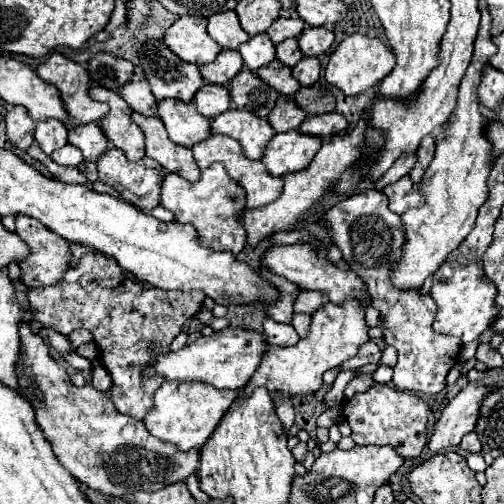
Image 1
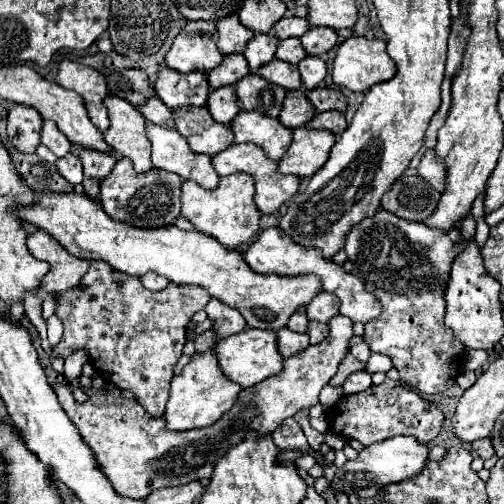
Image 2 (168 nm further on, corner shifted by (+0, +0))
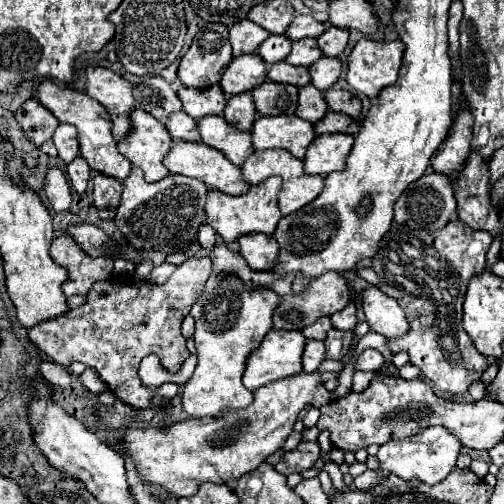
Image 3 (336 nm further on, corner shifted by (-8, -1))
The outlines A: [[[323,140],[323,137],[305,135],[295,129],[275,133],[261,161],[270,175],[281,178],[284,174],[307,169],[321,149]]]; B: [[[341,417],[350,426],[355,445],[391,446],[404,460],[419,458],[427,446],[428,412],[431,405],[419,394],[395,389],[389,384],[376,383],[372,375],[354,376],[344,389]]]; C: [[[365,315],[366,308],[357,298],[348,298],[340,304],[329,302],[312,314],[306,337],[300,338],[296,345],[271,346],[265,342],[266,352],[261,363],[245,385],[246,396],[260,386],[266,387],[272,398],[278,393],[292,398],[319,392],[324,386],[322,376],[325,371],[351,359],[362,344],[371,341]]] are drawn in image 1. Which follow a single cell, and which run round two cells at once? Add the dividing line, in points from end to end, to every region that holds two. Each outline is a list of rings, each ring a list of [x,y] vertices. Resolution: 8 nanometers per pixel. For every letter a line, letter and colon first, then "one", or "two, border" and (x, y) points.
A: one
B: two, border (374, 381), (365, 391), (345, 398)
C: one

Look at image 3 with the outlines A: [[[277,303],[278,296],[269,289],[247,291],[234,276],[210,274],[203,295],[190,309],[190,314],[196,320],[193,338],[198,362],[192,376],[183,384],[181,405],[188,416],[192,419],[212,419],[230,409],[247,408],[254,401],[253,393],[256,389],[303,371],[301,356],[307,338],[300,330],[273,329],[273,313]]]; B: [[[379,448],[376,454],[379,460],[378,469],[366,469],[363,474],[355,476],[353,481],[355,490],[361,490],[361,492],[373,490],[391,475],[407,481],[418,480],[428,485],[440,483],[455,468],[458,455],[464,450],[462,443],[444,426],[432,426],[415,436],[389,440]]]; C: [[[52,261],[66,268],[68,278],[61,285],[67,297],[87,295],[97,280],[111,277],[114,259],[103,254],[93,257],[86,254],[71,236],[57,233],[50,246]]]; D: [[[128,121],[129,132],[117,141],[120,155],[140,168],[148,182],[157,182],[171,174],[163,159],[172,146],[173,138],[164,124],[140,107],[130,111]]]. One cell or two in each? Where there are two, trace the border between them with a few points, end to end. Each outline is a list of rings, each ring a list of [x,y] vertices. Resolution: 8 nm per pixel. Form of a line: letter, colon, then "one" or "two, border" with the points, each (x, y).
A: two, border (272, 329), (245, 359), (241, 382), (252, 393)
B: one
C: one
D: one

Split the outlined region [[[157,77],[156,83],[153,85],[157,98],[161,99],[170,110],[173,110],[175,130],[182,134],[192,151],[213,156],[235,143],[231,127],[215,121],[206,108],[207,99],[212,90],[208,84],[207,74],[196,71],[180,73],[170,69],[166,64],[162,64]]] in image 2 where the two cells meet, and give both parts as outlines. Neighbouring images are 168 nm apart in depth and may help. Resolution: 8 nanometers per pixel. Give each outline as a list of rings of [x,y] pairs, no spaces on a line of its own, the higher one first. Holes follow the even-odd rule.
[[[162,64],[157,77],[153,85],[157,98],[161,99],[170,110],[179,107],[206,106],[212,90],[208,84],[207,74],[196,71],[180,73]]]
[[[206,106],[179,107],[173,110],[173,119],[175,130],[195,153],[213,156],[235,143],[231,127],[215,121]]]

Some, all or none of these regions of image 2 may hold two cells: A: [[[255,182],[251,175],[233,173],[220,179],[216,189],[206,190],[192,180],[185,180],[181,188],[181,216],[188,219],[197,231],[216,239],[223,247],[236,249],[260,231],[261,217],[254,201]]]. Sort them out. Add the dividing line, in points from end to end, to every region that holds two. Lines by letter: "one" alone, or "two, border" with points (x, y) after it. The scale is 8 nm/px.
A: one

